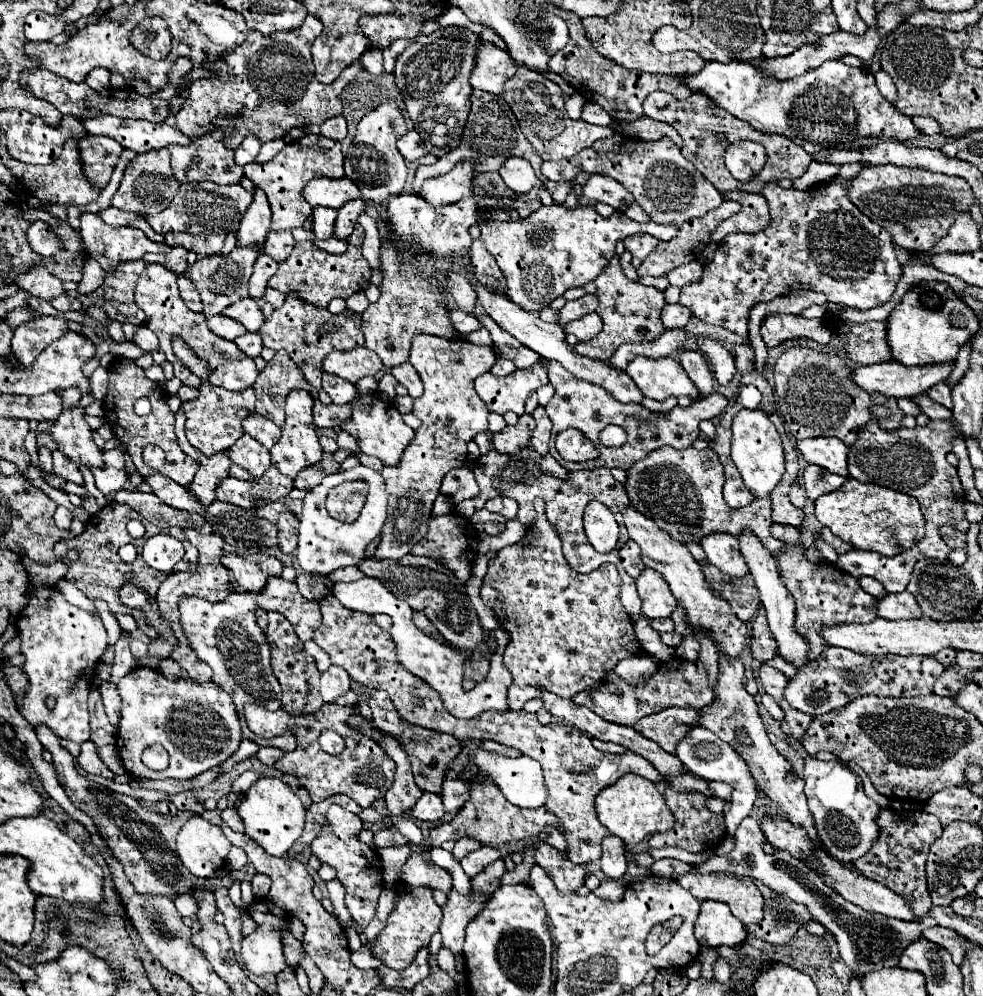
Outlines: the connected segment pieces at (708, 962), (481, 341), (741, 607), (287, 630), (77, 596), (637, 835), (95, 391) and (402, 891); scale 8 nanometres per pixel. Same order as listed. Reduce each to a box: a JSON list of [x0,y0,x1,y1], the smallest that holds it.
[[698,946,718,979],[466,328,492,348],[686,542,760,622],[268,612,324,714],[54,580,96,612],[596,774,674,844],[90,366,108,401],[372,886,442,970]]

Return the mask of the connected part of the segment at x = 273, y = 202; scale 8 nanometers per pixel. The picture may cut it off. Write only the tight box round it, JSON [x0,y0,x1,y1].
[244,134,344,230]

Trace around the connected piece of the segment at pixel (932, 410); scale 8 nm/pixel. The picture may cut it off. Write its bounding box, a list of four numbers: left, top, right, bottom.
[914,394,952,420]

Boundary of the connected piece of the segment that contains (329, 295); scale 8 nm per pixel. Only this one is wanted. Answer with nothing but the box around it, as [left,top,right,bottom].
[268,224,370,308]

